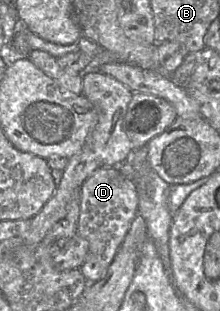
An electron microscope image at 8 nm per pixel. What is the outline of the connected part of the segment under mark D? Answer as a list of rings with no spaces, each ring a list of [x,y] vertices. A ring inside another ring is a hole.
[[[117,166],[98,168],[83,182],[77,234],[88,241],[89,250],[79,270],[89,283],[106,274],[137,215],[137,209],[136,184],[133,179],[125,177]]]

